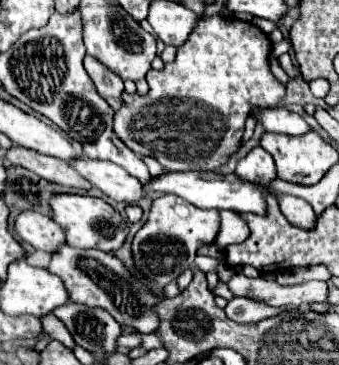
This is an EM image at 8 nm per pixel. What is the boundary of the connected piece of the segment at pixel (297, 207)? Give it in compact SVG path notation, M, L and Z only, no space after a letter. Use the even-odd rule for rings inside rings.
M277 195L279 199L279 207L283 211L283 215L297 227L313 227L315 221L317 221L317 215L313 211L313 207L305 201L305 199L299 199L295 195Z

